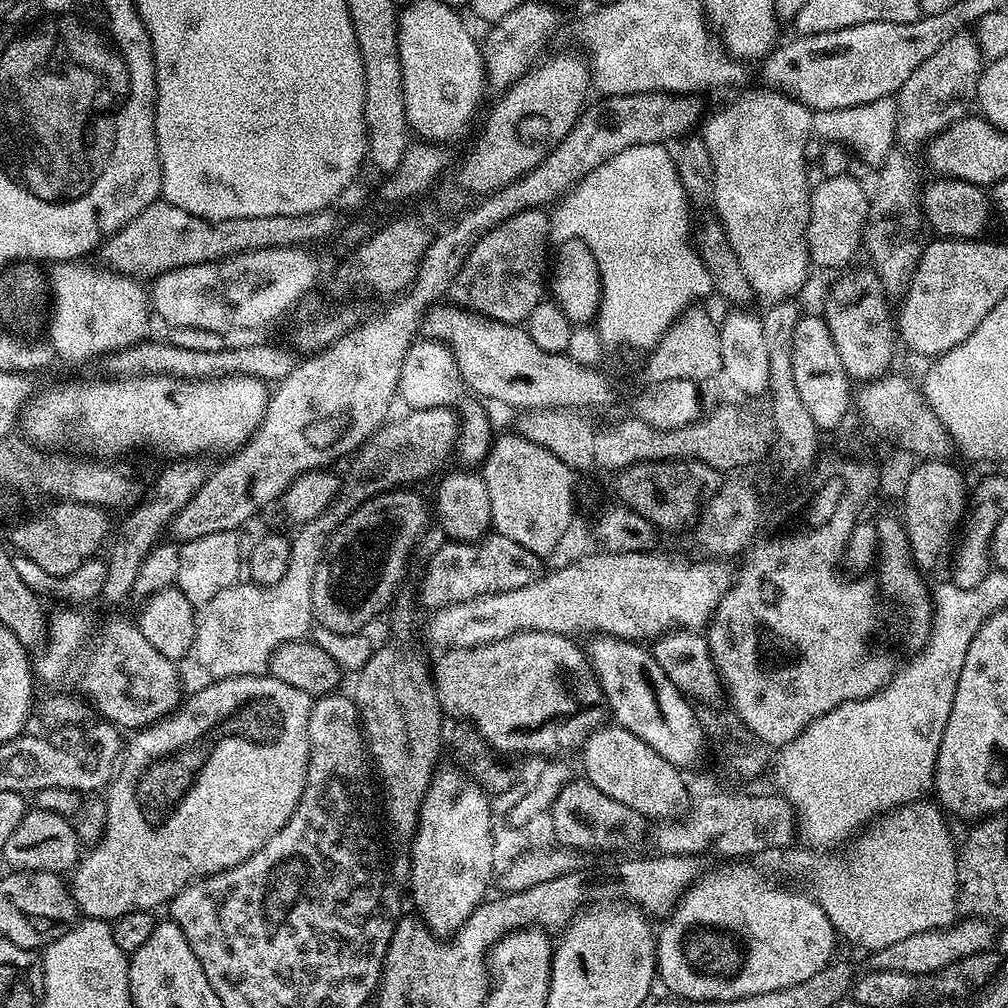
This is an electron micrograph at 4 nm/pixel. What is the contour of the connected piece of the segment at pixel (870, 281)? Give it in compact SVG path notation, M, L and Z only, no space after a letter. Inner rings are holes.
M864 268L840 274L845 276L840 276L833 282L822 311L845 374L856 382L879 380L891 369L888 367L892 364L896 344L898 348L898 336L893 317L891 320L888 314L890 302L884 294L884 287L880 285L875 272Z

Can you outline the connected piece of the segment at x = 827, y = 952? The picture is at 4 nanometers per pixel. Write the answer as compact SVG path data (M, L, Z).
M743 863L727 864L730 865L714 872L705 871L680 897L680 903L661 923L665 924L658 928L656 967L659 983L664 983L673 997L685 1002L730 1002L750 998L750 994L767 994L770 990L782 990L786 986L806 982L806 978L828 967L838 936L820 906L799 891L787 892L784 888L763 884L759 873L740 865Z

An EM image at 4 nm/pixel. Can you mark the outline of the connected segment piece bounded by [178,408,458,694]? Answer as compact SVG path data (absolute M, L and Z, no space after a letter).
M418 408L407 413L409 416L404 416L401 418L397 424L392 424L393 422L385 423L384 427L372 437L371 441L364 445L363 448L359 449L355 453L354 459L356 461L352 464L352 473L348 476L348 481L345 479L342 484L342 491L339 493L337 499L332 501L332 505L327 508L322 514L318 514L318 518L314 518L310 522L299 525L295 529L296 536L291 537L292 549L290 550L290 566L286 566L286 574L282 574L282 578L278 578L278 582L274 582L274 586L262 586L261 584L254 584L251 582L237 582L231 584L226 590L222 590L222 594L214 594L214 598L210 598L210 602L206 602L200 609L195 613L196 621L196 633L194 634L194 640L190 645L190 650L187 651L186 656L181 658L178 662L178 671L180 673L180 682L185 693L191 694L202 690L206 686L210 686L214 682L219 680L228 680L231 676L258 676L268 672L268 663L270 658L274 654L274 650L278 650L278 646L282 646L286 642L294 642L295 640L303 640L309 635L310 629L314 624L314 617L312 614L312 591L314 590L314 574L318 570L318 566L322 562L324 557L324 552L328 548L328 539L332 536L334 532L340 529L342 522L346 522L348 515L360 507L365 500L372 499L373 496L377 494L383 494L389 490L395 489L397 486L408 486L411 480L420 480L423 476L428 476L444 459L447 458L448 452L453 451L456 434L458 431L458 416L452 408Z

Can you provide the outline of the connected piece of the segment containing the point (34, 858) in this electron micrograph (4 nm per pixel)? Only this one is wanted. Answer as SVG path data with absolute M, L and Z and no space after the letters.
M35 806L29 807L22 822L18 822L14 829L14 834L10 834L10 839L2 846L4 860L9 864L7 867L17 872L71 873L82 859L80 836L72 823L69 817Z

